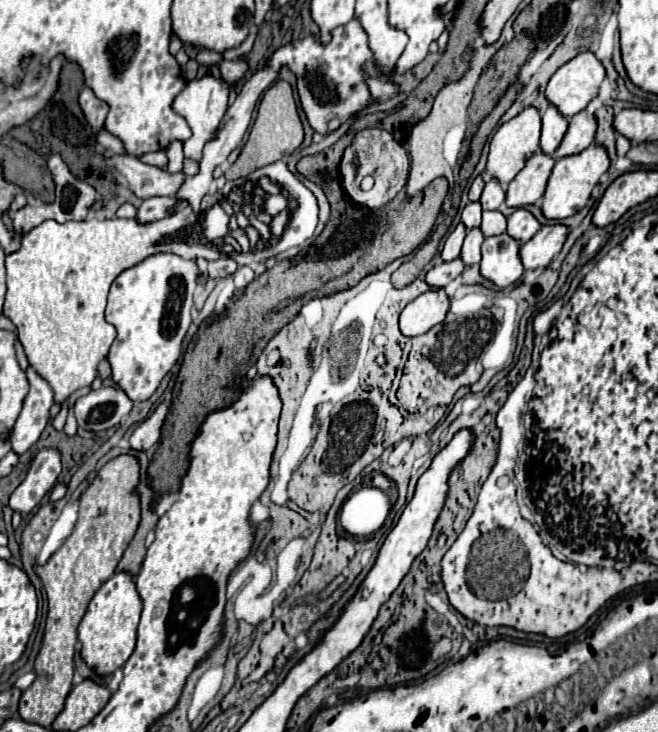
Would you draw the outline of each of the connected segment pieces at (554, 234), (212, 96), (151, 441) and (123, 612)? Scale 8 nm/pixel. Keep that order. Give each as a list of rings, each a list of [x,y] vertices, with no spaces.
[[[562,224],[542,226],[534,238],[520,246],[520,260],[524,270],[544,268],[562,250],[568,228]]]
[[[202,76],[198,80],[192,80],[188,82],[188,86],[176,96],[174,100],[174,110],[186,118],[190,130],[192,130],[192,136],[184,142],[184,156],[186,158],[192,158],[192,160],[200,160],[202,158],[202,148],[208,140],[212,140],[218,132],[218,126],[224,118],[224,112],[228,108],[228,86],[226,82],[222,82],[222,78],[214,78],[214,76]]]
[[[162,402],[152,412],[152,416],[148,416],[144,422],[140,422],[138,428],[132,432],[130,446],[134,450],[150,450],[160,440],[160,428],[162,428],[162,422],[164,422],[166,414],[168,414],[168,404]]]
[[[116,572],[112,578],[108,578],[90,600],[88,610],[78,626],[78,640],[82,642],[82,658],[100,676],[114,672],[132,654],[140,612],[142,612],[140,594],[136,590],[134,578],[130,578],[130,574],[126,572]]]

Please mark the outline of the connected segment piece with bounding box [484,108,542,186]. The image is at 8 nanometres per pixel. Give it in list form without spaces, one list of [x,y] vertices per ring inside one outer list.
[[[526,108],[524,112],[520,112],[512,120],[504,122],[490,140],[490,154],[488,154],[488,162],[486,162],[484,172],[490,174],[492,178],[496,178],[502,186],[508,186],[514,180],[514,176],[524,168],[526,160],[540,150],[540,146],[538,146],[540,124],[542,122],[540,122],[540,114],[536,108]]]

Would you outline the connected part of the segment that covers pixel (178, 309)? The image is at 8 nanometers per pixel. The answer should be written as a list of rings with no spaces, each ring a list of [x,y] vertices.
[[[162,252],[144,258],[138,266],[124,270],[110,286],[106,322],[114,324],[118,336],[110,348],[108,362],[114,382],[130,400],[146,400],[172,370],[180,352],[186,330],[192,322],[192,294],[198,284],[196,260]]]

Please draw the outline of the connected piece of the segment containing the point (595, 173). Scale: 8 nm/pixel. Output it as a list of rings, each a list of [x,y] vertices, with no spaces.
[[[596,144],[588,146],[580,154],[560,158],[552,168],[552,174],[550,174],[550,180],[548,180],[544,198],[542,198],[542,206],[540,206],[542,214],[548,220],[562,220],[562,218],[568,218],[568,216],[574,216],[576,212],[580,212],[586,206],[586,202],[590,200],[592,188],[598,184],[600,176],[608,170],[608,166],[610,166],[610,160],[608,160],[606,148],[596,146]]]

